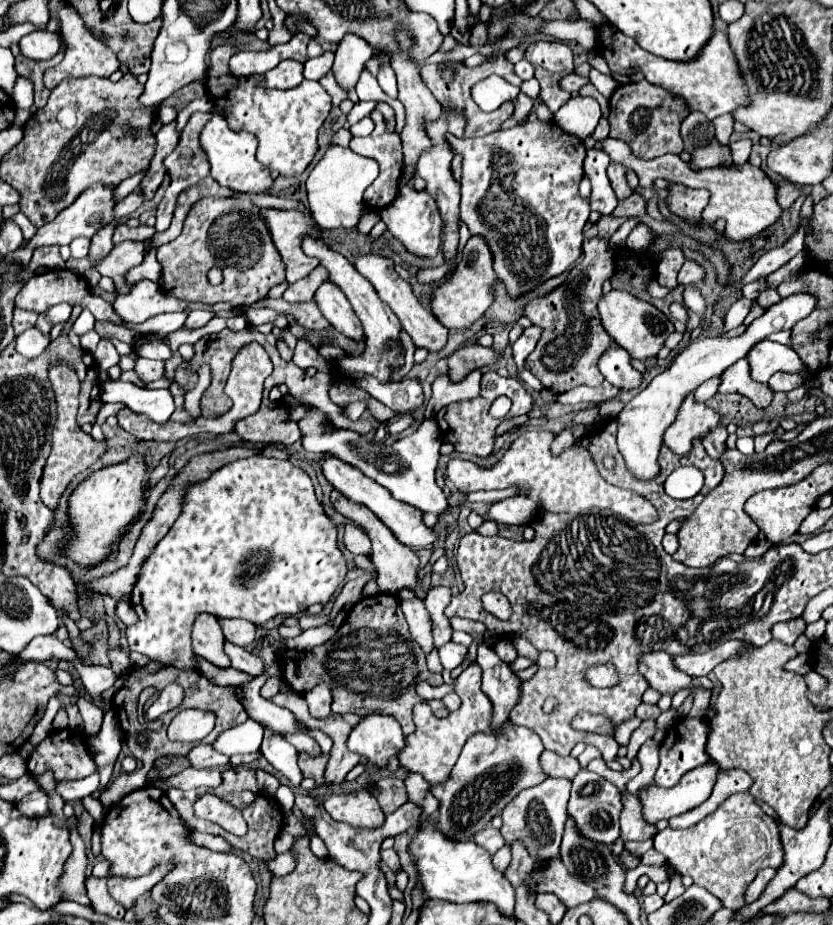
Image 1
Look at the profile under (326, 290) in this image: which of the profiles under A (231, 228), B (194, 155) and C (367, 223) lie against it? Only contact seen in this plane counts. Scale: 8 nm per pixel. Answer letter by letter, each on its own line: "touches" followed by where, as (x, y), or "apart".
A: apart
B: apart
C: apart

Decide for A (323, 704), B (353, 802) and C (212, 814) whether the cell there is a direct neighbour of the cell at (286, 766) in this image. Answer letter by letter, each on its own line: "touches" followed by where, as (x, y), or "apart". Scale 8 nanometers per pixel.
A: apart
B: apart
C: apart

